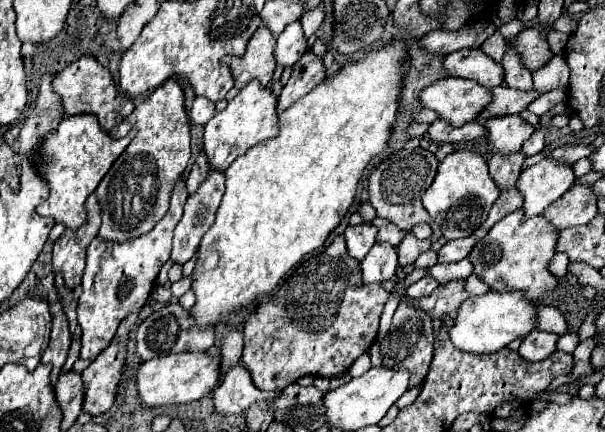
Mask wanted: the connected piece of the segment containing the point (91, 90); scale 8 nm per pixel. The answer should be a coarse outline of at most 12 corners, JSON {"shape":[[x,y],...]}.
{"shape":[[84,55],[54,75],[64,115],[92,113],[102,131],[134,103],[112,75]]}

